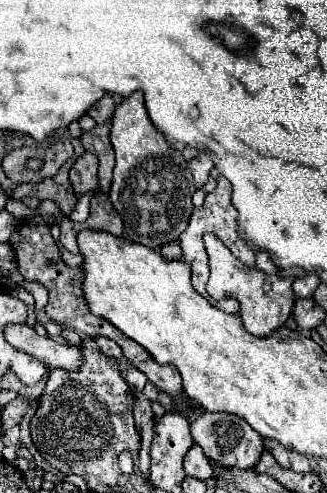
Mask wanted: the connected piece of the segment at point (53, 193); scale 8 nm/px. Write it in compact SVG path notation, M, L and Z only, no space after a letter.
M64 164L64 168L60 168L56 176L38 182L38 186L32 186L30 194L36 196L38 200L56 202L58 208L68 216L74 210L74 204L76 204L74 190L72 190L70 180L68 180L68 164Z

